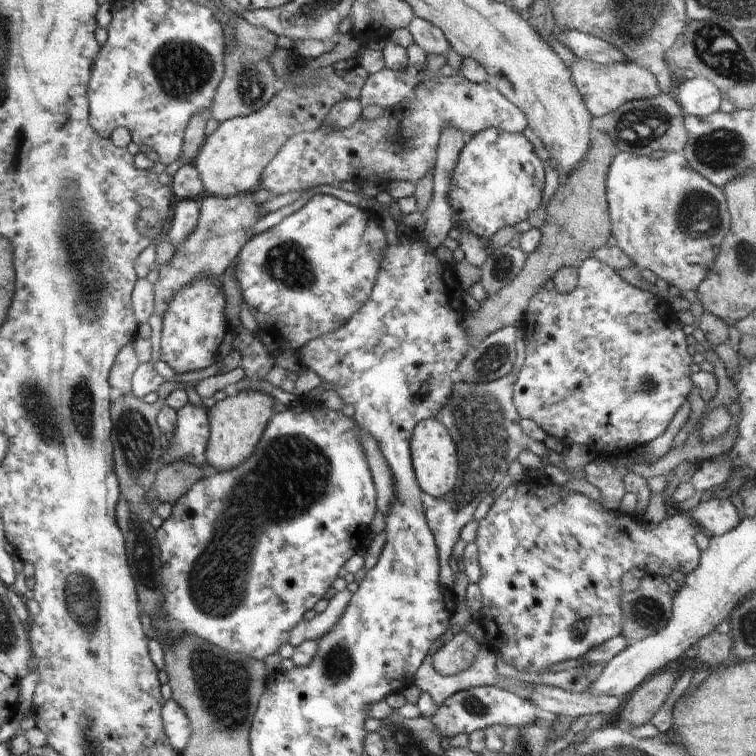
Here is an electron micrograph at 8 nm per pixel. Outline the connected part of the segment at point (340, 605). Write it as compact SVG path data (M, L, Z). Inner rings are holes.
M348 589L334 594L323 612L317 614L310 621L303 618L291 630L289 643L296 648L309 640L319 641L328 631L334 628L335 624L338 624L342 613L350 602L350 597L351 592Z

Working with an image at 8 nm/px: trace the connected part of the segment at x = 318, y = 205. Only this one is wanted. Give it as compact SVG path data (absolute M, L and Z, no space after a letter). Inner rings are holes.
M315 194L300 208L298 211L288 215L284 220L281 220L276 226L262 231L248 239L246 245L237 256L237 263L235 265L235 277L240 286L240 292L244 300L243 305L248 306L252 316L258 322L253 335L256 340L259 340L263 347L269 352L271 356L277 356L280 352L286 349L301 349L310 341L330 334L338 330L353 314L365 303L372 292L372 287L376 284L379 270L381 269L381 262L385 257L385 250L387 249L386 237L384 237L384 229L382 228L382 218L374 210L361 209L355 205L351 205L327 194Z

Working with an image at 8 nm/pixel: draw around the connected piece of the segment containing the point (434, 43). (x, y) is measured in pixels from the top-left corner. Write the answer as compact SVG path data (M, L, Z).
M414 17L407 26L414 42L427 54L449 54L450 43L443 30L420 17Z

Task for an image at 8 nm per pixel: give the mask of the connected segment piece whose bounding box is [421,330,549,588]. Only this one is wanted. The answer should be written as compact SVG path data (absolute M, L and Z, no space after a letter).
M521 330L516 341L517 357L513 369L502 378L472 384L458 381L452 392L435 416L449 430L456 445L458 472L453 489L443 497L436 498L422 492L424 514L432 531L439 558L439 577L443 586L450 588L454 583L455 568L452 548L460 538L460 530L473 520L480 501L494 492L498 483L507 474L508 467L523 451L531 451L539 458L547 458L549 451L544 442L528 437L520 427L521 416L513 403L513 388L525 359L527 336Z

